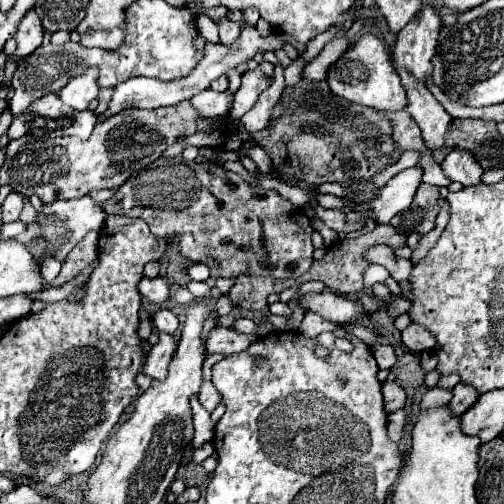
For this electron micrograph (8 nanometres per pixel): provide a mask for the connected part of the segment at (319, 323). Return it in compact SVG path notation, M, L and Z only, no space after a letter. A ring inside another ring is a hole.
M308 313L308 315L304 315L304 321L300 323L300 333L302 335L306 335L306 337L316 337L316 335L320 335L320 333L324 333L324 331L336 331L338 329L338 325L334 323L328 323L326 319L322 319L318 313Z

